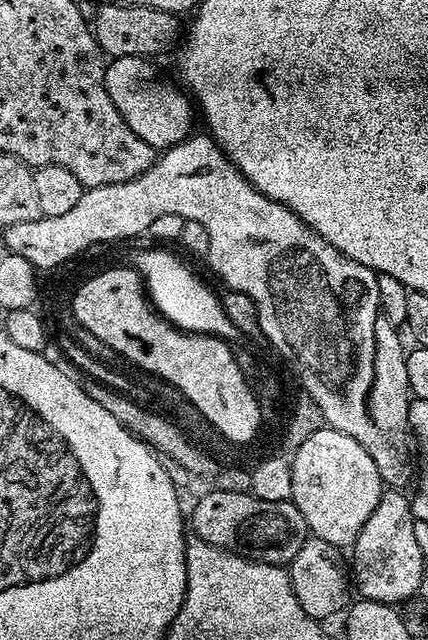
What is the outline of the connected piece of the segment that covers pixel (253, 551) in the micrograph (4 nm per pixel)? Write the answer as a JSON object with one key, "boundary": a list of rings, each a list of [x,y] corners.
{"boundary":[[[216,489],[208,490],[205,497],[194,500],[192,511],[189,511],[189,527],[194,538],[205,541],[222,551],[232,551],[242,559],[255,559],[259,563],[268,563],[274,567],[291,564],[297,551],[305,544],[309,536],[305,517],[301,517],[301,509],[290,501],[261,501],[246,491],[225,492]]]}

